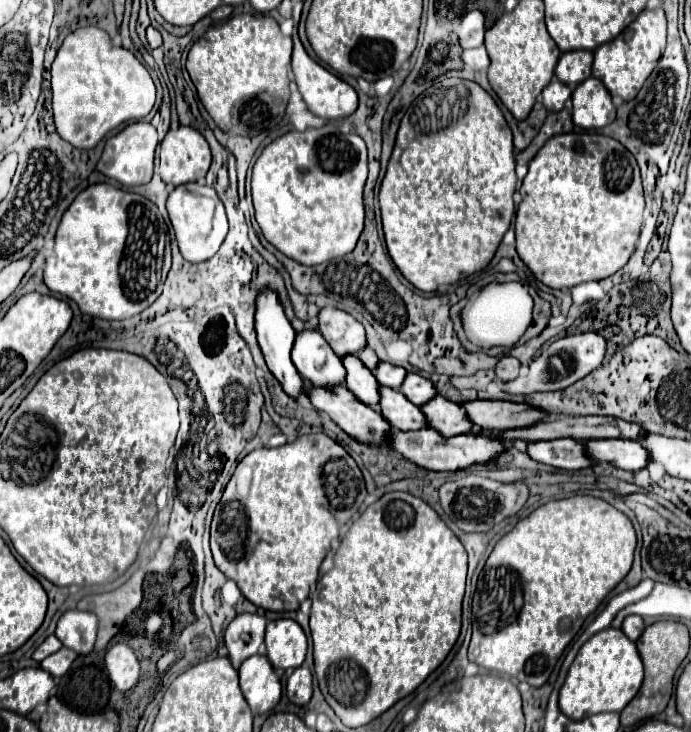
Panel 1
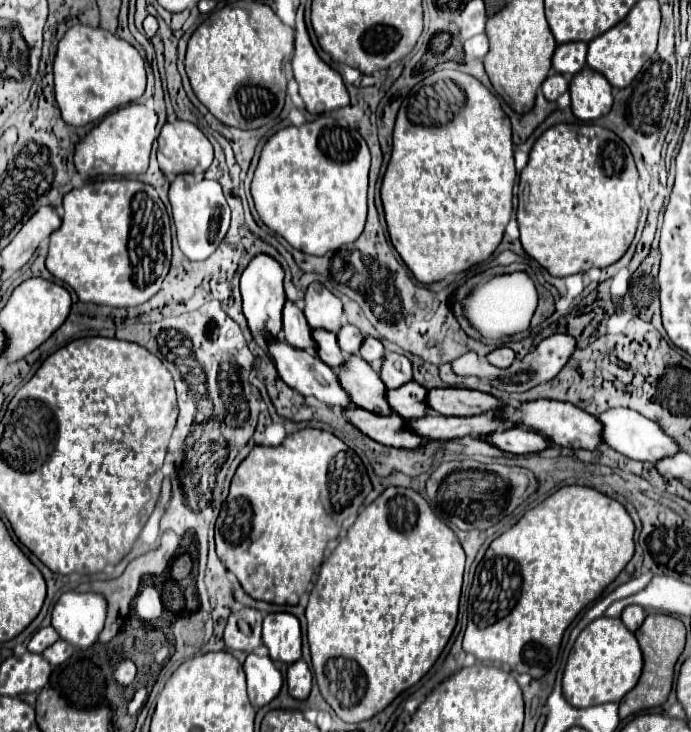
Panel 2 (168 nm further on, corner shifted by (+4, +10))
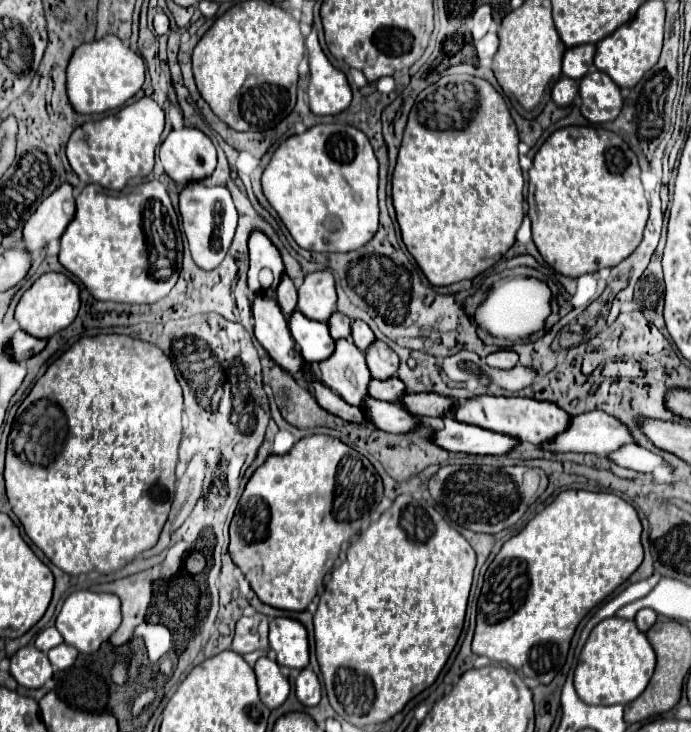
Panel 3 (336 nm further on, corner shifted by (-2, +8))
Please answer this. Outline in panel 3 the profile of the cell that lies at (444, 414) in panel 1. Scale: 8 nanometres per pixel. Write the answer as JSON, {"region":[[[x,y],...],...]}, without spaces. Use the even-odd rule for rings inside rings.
{"region":[[[399,378],[371,380],[371,384],[369,384],[369,396],[375,400],[399,404],[399,396],[403,396],[403,392],[405,392],[405,384]]]}

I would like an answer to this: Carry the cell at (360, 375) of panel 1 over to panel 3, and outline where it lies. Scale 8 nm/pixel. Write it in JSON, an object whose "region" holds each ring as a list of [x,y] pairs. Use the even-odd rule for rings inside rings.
{"region":[[[295,310],[289,318],[289,330],[297,348],[301,350],[301,356],[309,364],[327,360],[327,356],[335,352],[335,340],[331,338],[327,324],[307,320],[299,310]]]}

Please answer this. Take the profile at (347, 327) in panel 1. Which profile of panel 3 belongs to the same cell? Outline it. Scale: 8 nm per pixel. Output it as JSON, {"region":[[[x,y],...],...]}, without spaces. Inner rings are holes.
{"region":[[[329,270],[307,274],[303,284],[299,286],[299,304],[301,310],[309,320],[327,322],[331,314],[337,310],[337,292],[333,274]]]}

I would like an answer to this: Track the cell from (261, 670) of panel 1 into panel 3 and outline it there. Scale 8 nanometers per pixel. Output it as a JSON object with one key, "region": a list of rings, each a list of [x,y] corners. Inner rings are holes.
{"region":[[[261,656],[255,664],[255,676],[257,676],[257,686],[259,686],[259,696],[261,702],[267,708],[277,708],[281,706],[287,696],[289,696],[289,680],[281,674],[279,664],[267,656]]]}

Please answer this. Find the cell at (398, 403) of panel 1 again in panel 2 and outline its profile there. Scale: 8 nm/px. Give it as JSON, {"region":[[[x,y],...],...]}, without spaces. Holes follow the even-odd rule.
{"region":[[[351,354],[345,364],[337,368],[337,380],[353,406],[381,416],[391,414],[385,402],[385,384],[359,354]]]}

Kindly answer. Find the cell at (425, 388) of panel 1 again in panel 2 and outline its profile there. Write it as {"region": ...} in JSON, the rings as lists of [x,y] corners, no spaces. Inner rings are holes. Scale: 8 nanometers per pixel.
{"region":[[[387,352],[381,360],[379,378],[383,380],[385,388],[397,388],[411,380],[411,362],[401,354]]]}

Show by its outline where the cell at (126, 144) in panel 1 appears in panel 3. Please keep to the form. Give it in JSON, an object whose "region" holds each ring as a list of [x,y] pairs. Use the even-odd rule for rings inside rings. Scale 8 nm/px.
{"region":[[[141,98],[119,112],[75,128],[67,144],[67,158],[83,184],[99,184],[107,190],[121,190],[129,178],[145,178],[155,166],[155,148],[161,144],[163,110],[151,98]]]}

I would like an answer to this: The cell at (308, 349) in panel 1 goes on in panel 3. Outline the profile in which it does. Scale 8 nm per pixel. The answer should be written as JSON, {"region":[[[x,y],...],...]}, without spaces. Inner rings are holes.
{"region":[[[287,274],[283,276],[281,284],[277,286],[277,302],[279,302],[285,318],[291,316],[291,312],[295,312],[295,308],[297,308],[297,288]]]}

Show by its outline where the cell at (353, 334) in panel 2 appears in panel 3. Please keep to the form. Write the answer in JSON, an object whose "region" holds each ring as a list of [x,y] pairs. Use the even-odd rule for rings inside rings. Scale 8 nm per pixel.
{"region":[[[335,312],[331,316],[331,320],[329,320],[329,332],[331,332],[331,336],[335,340],[339,340],[339,338],[349,340],[351,338],[351,320],[345,314]]]}

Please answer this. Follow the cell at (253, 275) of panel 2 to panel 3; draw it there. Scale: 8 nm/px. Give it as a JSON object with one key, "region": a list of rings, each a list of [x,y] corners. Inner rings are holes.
{"region":[[[253,232],[251,238],[249,238],[249,256],[251,256],[251,268],[249,268],[249,290],[255,294],[259,292],[259,272],[263,268],[269,268],[275,276],[275,282],[269,290],[269,294],[273,296],[275,288],[279,286],[279,280],[281,276],[285,274],[285,266],[283,266],[283,260],[281,260],[281,254],[279,250],[271,244],[271,240],[261,234],[261,232]]]}

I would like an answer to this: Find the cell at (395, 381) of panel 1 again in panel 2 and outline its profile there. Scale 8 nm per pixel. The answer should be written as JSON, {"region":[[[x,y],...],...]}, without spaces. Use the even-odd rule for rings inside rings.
{"region":[[[367,336],[359,348],[359,354],[377,370],[377,362],[381,362],[381,354],[385,354],[385,348],[377,338]]]}

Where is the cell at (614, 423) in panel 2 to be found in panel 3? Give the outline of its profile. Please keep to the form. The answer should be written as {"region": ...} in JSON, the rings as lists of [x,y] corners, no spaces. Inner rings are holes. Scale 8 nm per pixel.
{"region":[[[585,412],[571,420],[571,426],[559,434],[553,442],[543,444],[553,452],[583,452],[583,454],[611,454],[627,444],[637,444],[629,428],[607,416],[605,412]]]}

